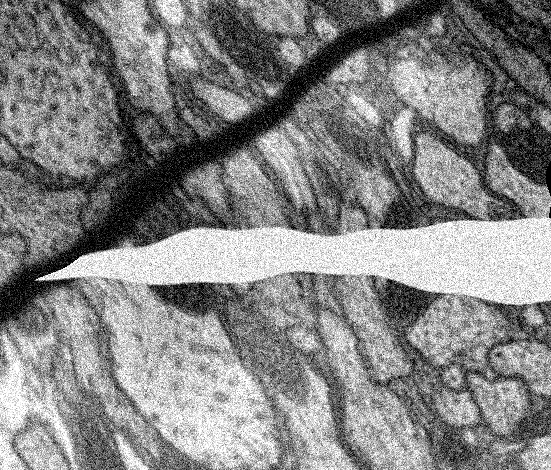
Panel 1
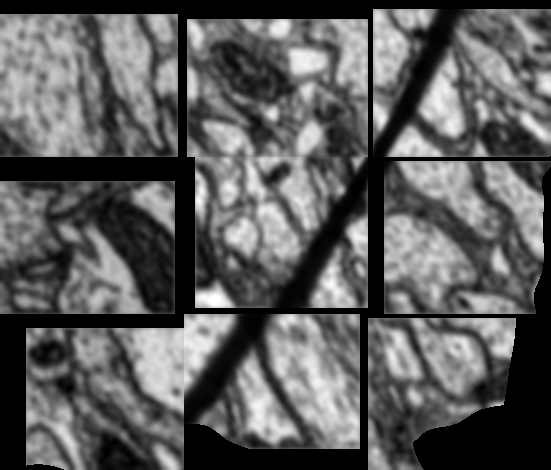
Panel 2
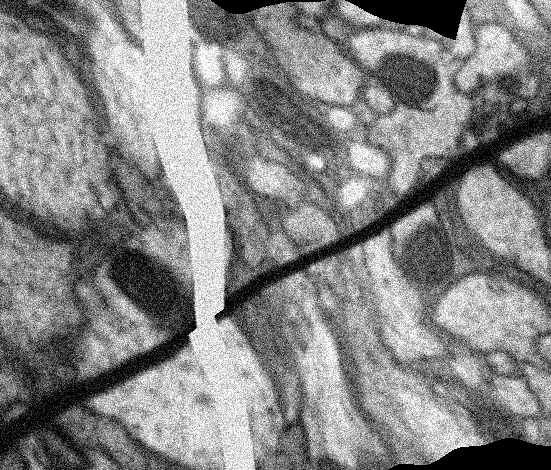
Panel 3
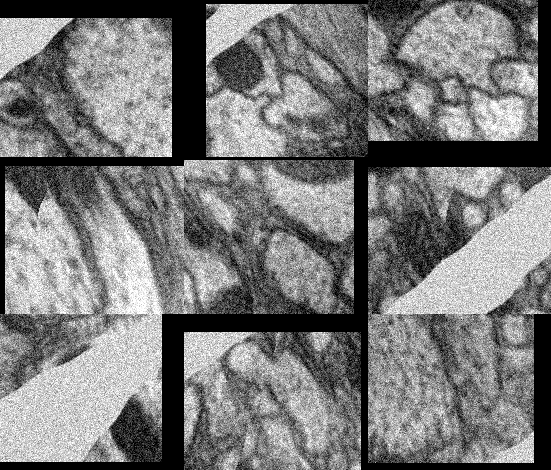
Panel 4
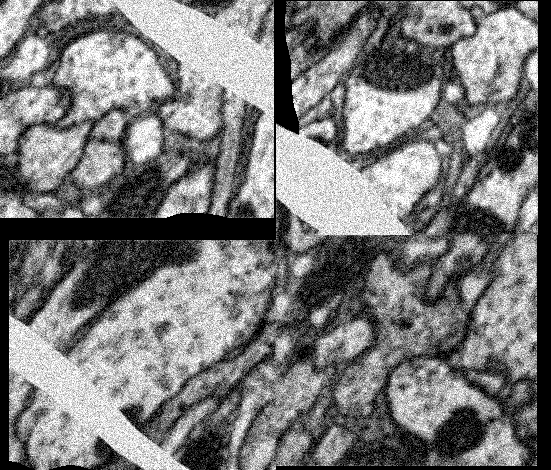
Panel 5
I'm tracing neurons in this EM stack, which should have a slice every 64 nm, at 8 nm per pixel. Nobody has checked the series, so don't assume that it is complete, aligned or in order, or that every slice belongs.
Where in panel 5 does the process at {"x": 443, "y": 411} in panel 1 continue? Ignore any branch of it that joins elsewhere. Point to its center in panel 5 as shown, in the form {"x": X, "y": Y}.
{"x": 102, "y": 160}

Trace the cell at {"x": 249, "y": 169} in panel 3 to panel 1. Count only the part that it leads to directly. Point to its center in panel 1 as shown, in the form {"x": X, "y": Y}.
{"x": 225, "y": 102}

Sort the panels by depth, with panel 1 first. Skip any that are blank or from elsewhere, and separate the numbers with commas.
1, 2, 3, 4, 5

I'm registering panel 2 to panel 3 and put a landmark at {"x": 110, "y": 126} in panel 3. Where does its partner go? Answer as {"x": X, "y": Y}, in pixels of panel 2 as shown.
{"x": 105, "y": 55}

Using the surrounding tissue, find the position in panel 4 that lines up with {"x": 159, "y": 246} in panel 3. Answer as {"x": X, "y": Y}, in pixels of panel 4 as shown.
{"x": 154, "y": 391}

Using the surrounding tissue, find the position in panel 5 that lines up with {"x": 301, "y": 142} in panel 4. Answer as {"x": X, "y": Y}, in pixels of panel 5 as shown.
{"x": 444, "y": 51}

